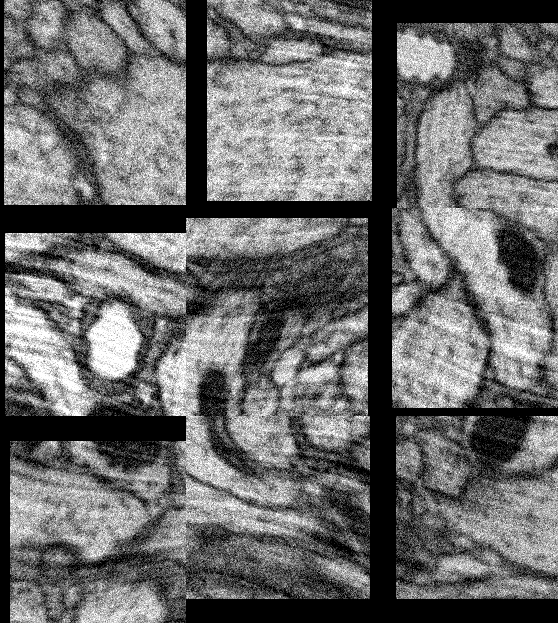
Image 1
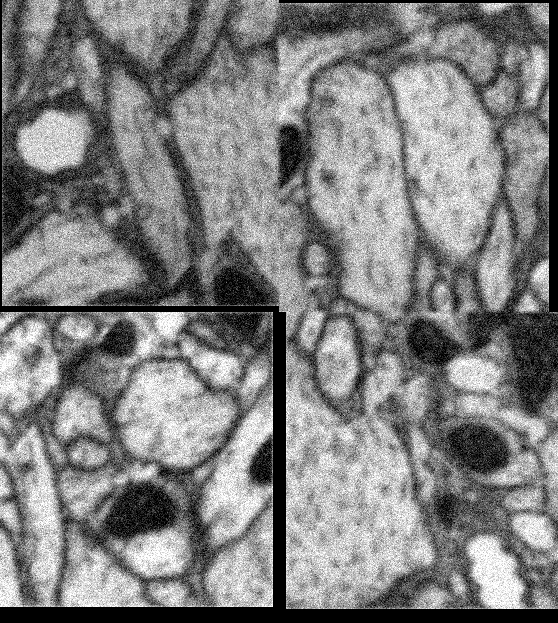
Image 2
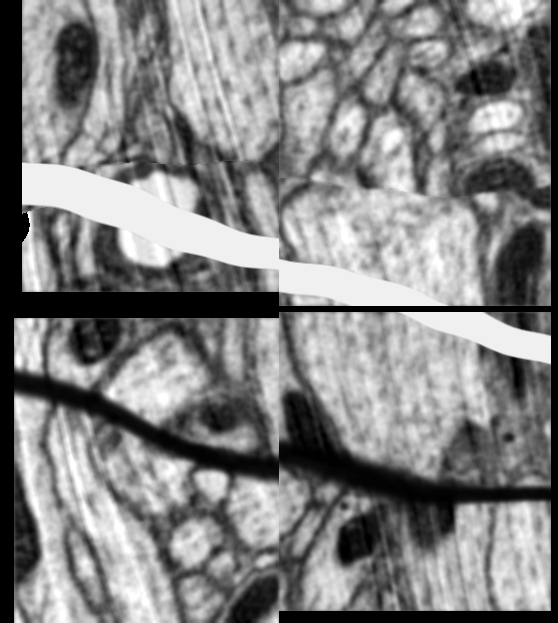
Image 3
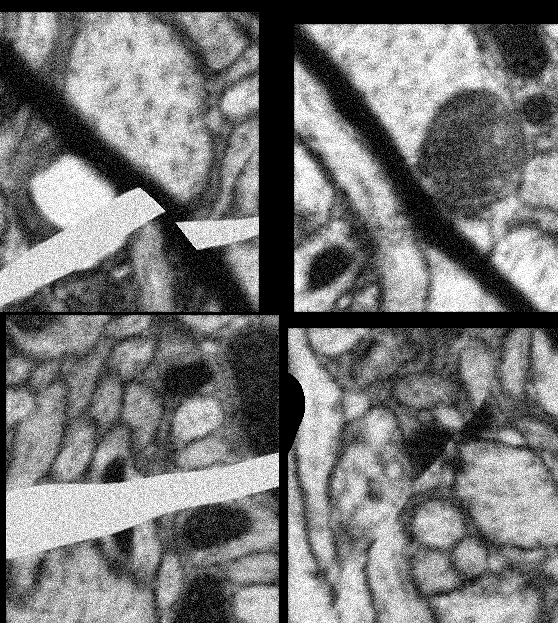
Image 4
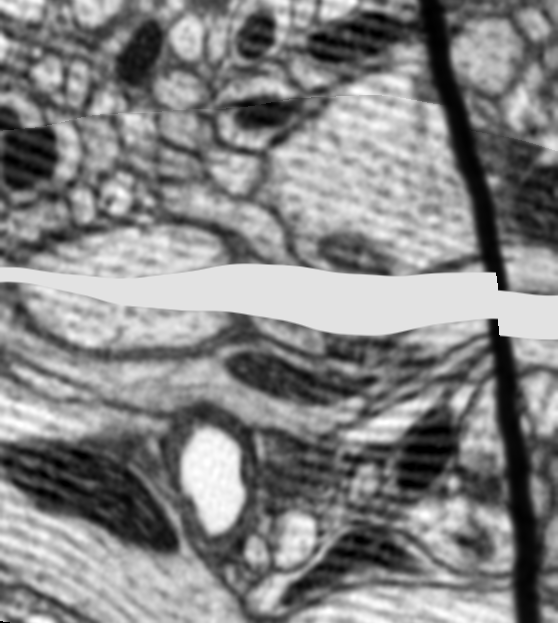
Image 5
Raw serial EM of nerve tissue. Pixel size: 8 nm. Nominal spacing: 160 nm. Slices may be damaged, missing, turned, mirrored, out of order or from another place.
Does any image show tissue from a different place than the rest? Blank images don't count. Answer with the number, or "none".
none

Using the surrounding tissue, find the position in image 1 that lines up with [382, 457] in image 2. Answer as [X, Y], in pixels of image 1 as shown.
[326, 87]

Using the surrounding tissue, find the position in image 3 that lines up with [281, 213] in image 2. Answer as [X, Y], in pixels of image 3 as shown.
[386, 569]

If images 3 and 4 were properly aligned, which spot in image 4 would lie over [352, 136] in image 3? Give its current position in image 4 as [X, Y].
[92, 424]

